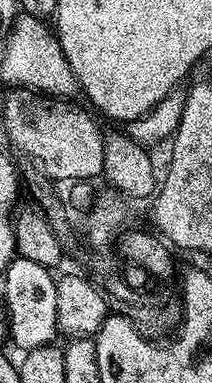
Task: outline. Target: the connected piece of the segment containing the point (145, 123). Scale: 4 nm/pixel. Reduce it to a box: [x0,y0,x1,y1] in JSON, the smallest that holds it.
[101,92,184,200]

